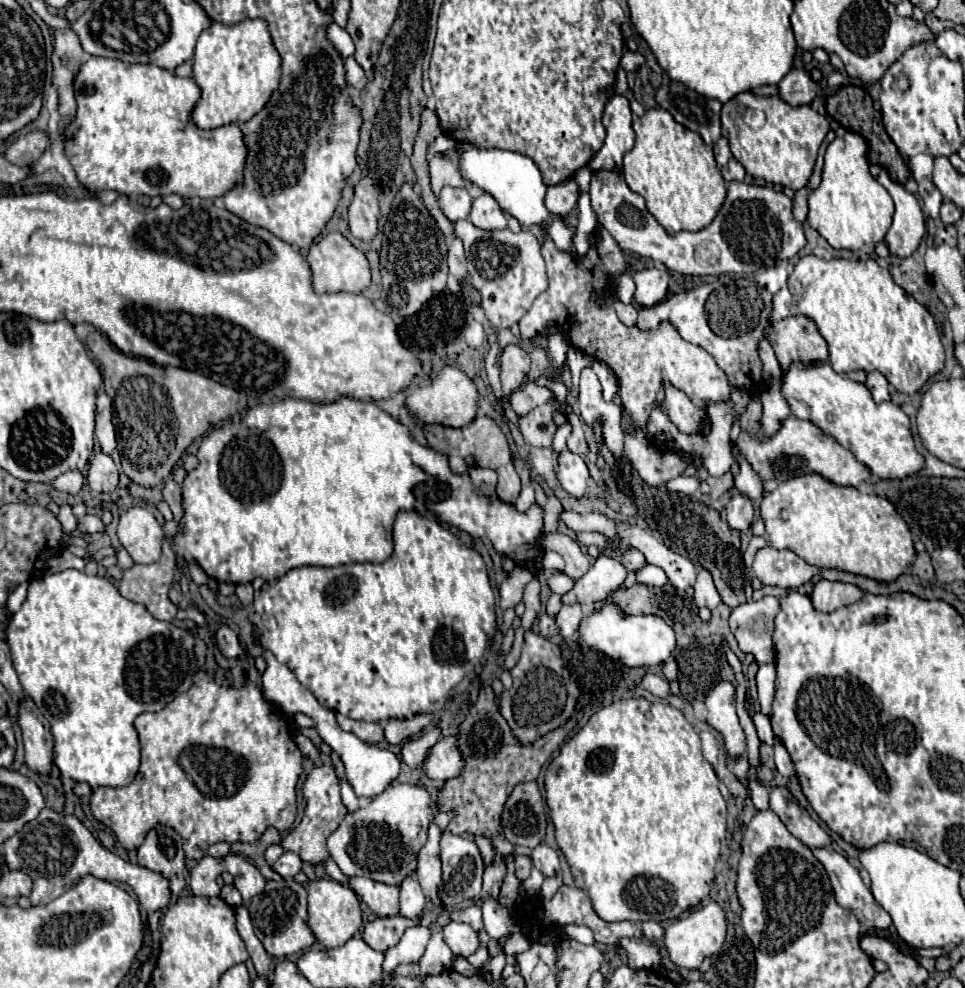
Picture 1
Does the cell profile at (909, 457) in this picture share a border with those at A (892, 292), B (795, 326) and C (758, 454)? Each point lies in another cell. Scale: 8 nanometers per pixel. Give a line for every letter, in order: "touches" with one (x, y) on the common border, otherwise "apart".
A: touches (834, 369)
B: touches (804, 364)
C: touches (836, 441)

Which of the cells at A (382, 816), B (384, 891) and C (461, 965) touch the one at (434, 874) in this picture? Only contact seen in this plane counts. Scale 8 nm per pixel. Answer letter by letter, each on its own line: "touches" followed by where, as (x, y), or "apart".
A: touches (421, 847)
B: apart
C: apart

